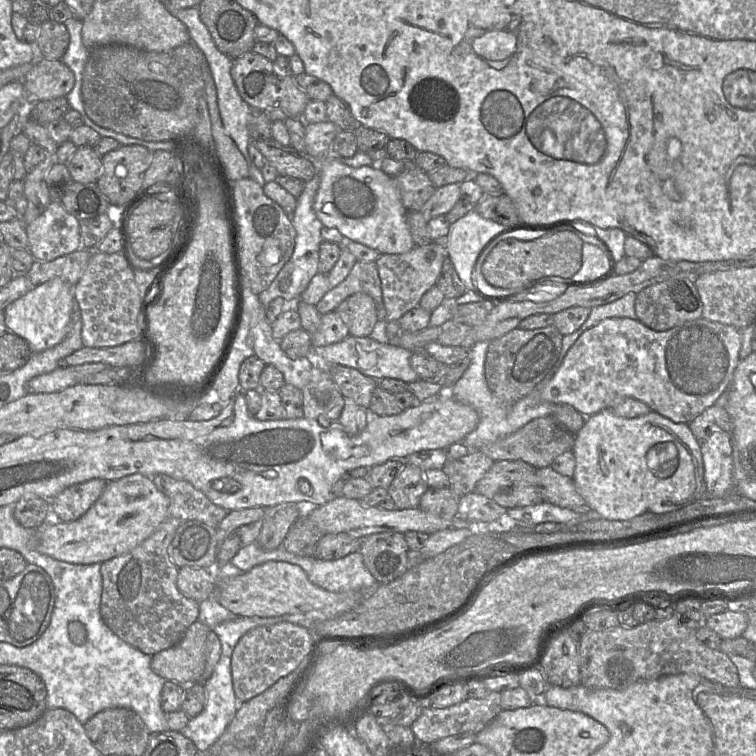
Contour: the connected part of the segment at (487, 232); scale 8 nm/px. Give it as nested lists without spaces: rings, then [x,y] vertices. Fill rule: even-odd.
[[[476,210],[467,213],[450,225],[449,232],[442,242],[446,248],[446,256],[452,261],[460,279],[467,287],[467,290],[475,291],[476,280],[476,290],[489,295],[489,289],[482,275],[482,265],[488,255],[482,253],[496,236],[514,228],[515,227],[506,227],[493,220],[486,219]]]

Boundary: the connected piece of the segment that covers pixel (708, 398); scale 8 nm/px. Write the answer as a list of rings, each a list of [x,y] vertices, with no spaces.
[[[704,318],[666,331],[654,331],[637,319],[605,319],[587,329],[576,340],[557,372],[543,388],[541,398],[552,404],[568,404],[585,417],[611,408],[624,398],[634,398],[675,423],[688,424],[713,406],[728,389],[740,361],[741,345],[741,329]]]

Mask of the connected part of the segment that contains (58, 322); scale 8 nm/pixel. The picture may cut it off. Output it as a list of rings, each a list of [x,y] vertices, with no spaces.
[[[61,278],[33,287],[3,311],[7,330],[25,339],[32,353],[42,352],[59,344],[66,336],[71,320],[75,299],[73,287]]]

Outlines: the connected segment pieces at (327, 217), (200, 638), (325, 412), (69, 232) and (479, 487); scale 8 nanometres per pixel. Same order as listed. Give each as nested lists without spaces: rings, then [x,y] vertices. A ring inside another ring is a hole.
[[[331,153],[327,154],[323,159],[317,160],[320,184],[315,196],[313,209],[318,219],[323,223],[323,225],[329,228],[337,228],[341,232],[341,234],[344,236],[345,241],[355,241],[355,242],[361,243],[372,249],[376,249],[381,254],[402,254],[413,249],[415,247],[415,243],[412,239],[412,235],[407,223],[408,210],[405,208],[405,206],[402,203],[400,191],[397,186],[397,182],[395,181],[395,178],[383,172],[378,167],[378,165],[351,167],[343,163],[340,158],[330,156],[330,154]]]
[[[195,621],[176,645],[151,657],[152,670],[185,687],[198,682],[205,669],[205,643],[210,631],[208,626]]]
[[[316,365],[313,367],[310,381],[301,390],[304,417],[317,420],[322,426],[329,426],[331,422],[337,421],[345,403],[345,398],[328,373],[328,366],[334,365]]]
[[[51,202],[46,210],[26,225],[28,250],[35,260],[53,261],[82,247],[80,220],[61,203]]]
[[[522,460],[495,461],[477,483],[475,492],[506,509],[536,505],[543,501],[537,487],[536,470],[535,467]]]

